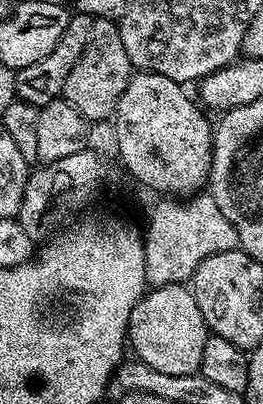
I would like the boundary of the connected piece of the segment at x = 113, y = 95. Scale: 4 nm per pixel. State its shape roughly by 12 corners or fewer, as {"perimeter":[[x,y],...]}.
{"perimeter":[[93,19],[62,98],[111,120],[134,68],[119,26]]}

